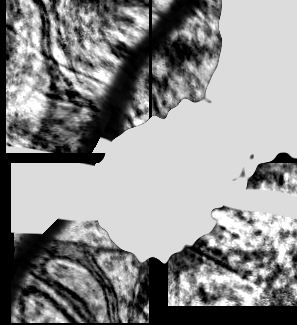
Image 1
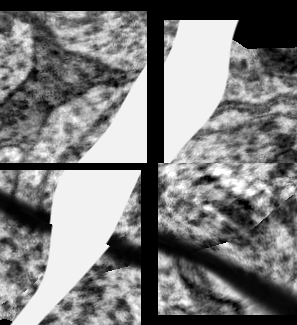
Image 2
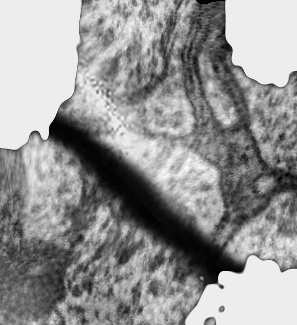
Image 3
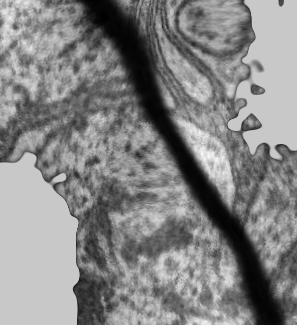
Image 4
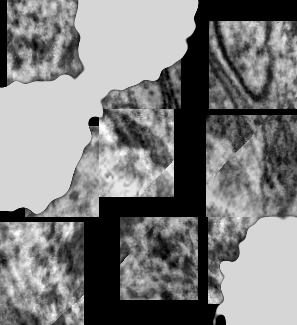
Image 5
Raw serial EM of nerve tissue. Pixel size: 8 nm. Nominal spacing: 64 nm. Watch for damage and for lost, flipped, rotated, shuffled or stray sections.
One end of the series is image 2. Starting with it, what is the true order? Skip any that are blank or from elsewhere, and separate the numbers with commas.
2, 3, 4, 1, 5

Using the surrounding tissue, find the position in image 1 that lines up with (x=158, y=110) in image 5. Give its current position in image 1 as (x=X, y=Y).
(x=73, y=232)

